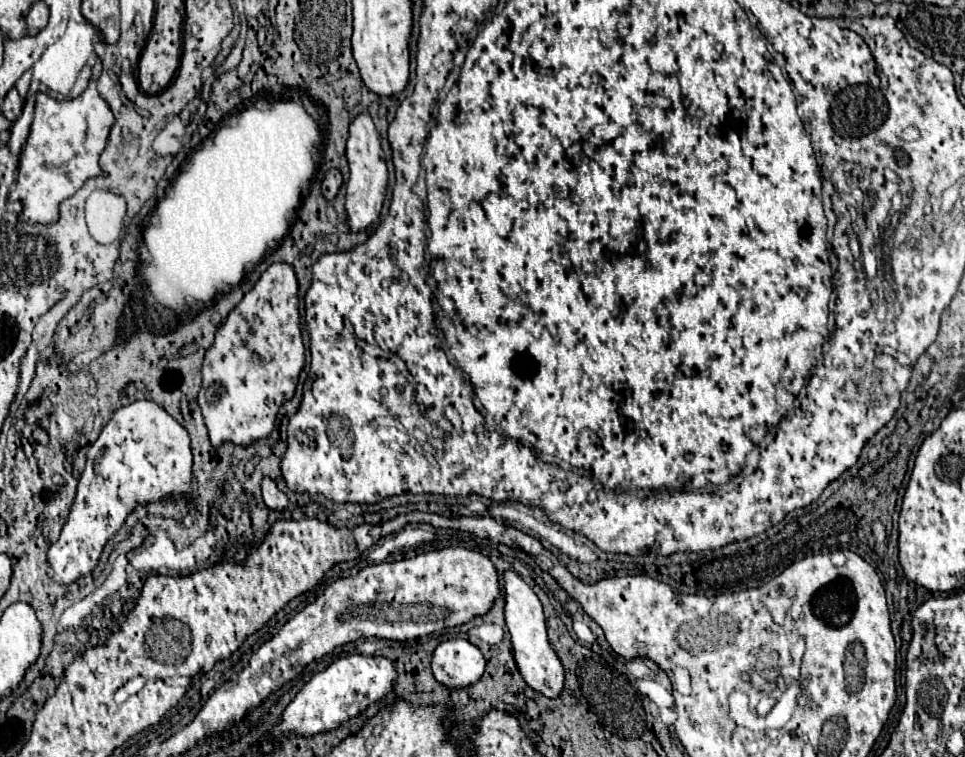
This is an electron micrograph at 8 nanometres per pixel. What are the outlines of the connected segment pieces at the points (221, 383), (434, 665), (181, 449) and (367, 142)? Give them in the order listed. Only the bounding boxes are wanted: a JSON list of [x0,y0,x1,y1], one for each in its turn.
[[198,263,304,449],[431,639,486,689],[46,401,194,585],[346,113,388,233]]

